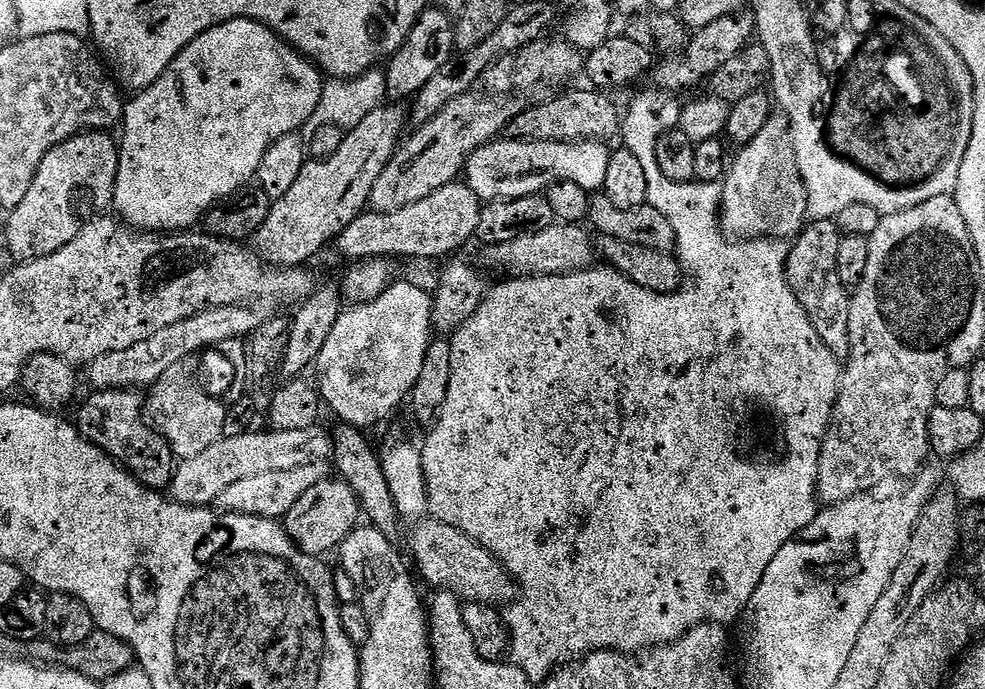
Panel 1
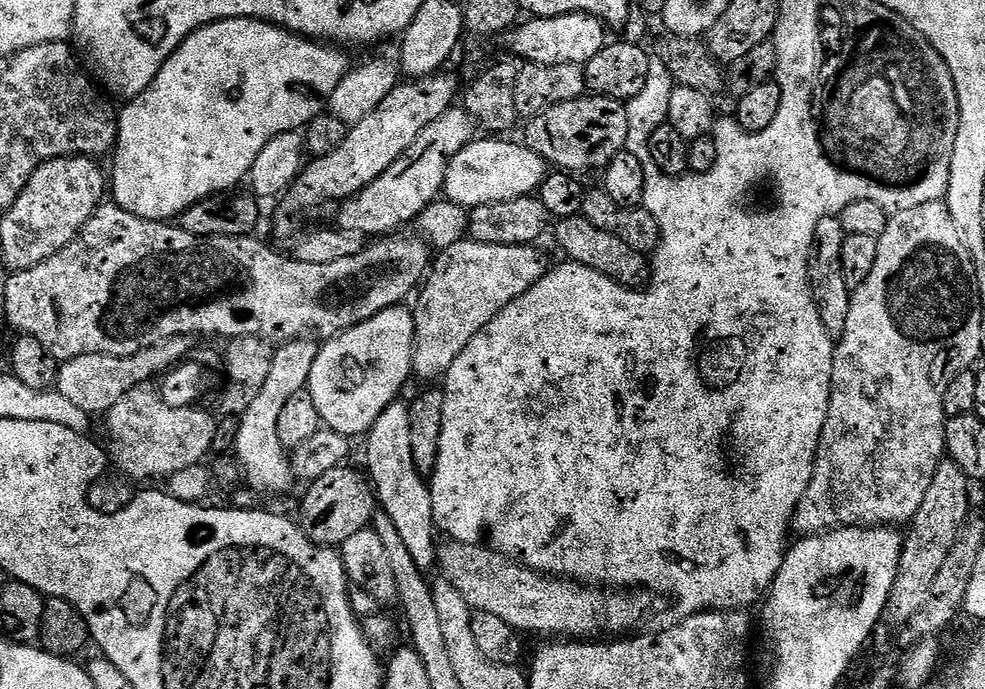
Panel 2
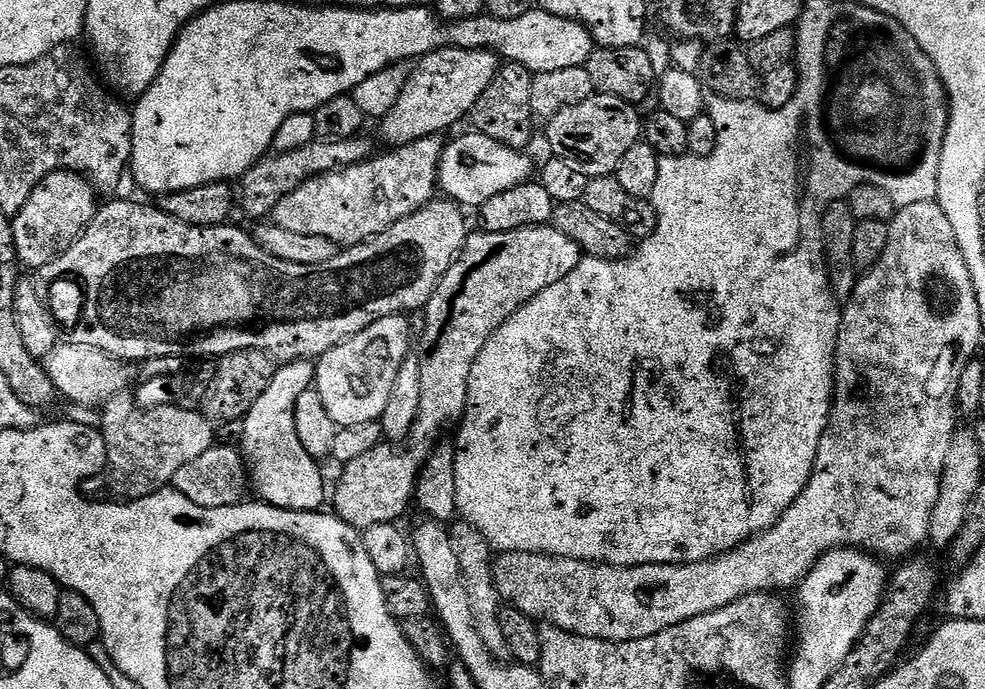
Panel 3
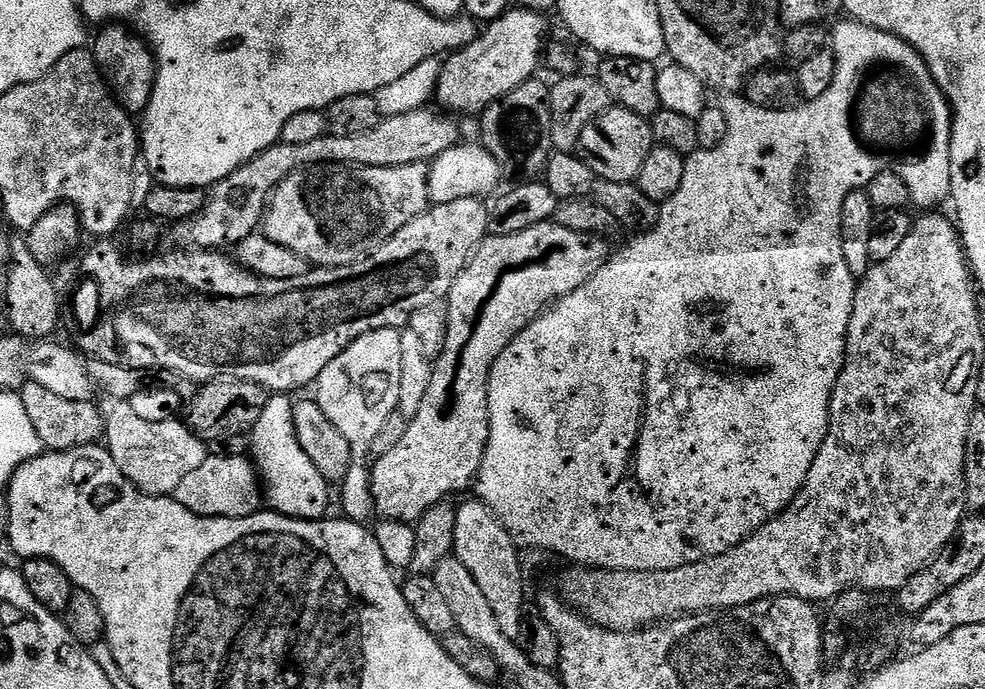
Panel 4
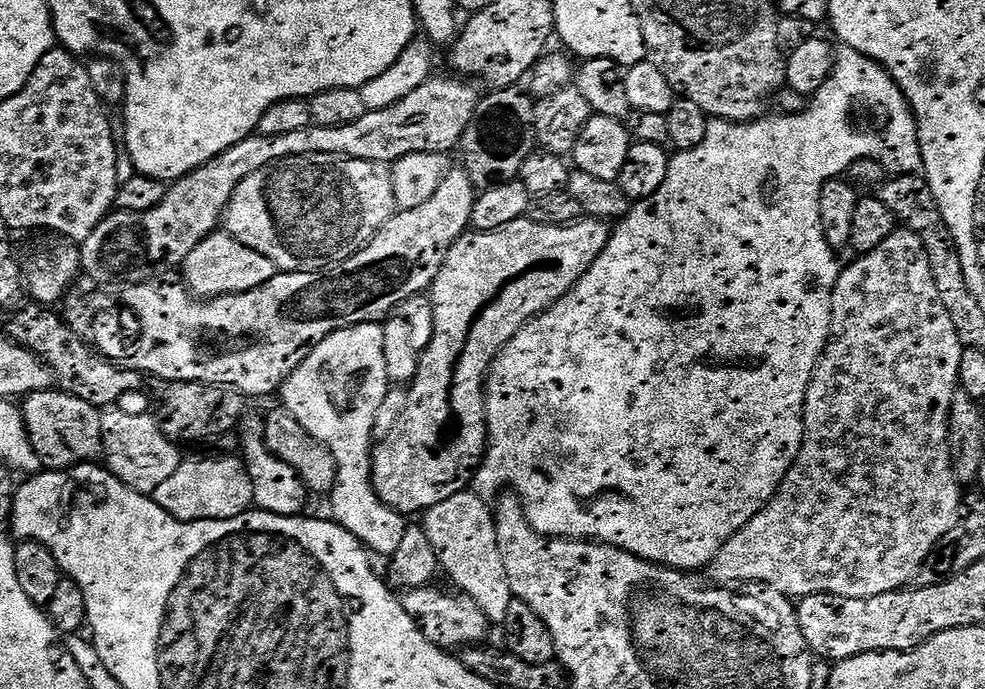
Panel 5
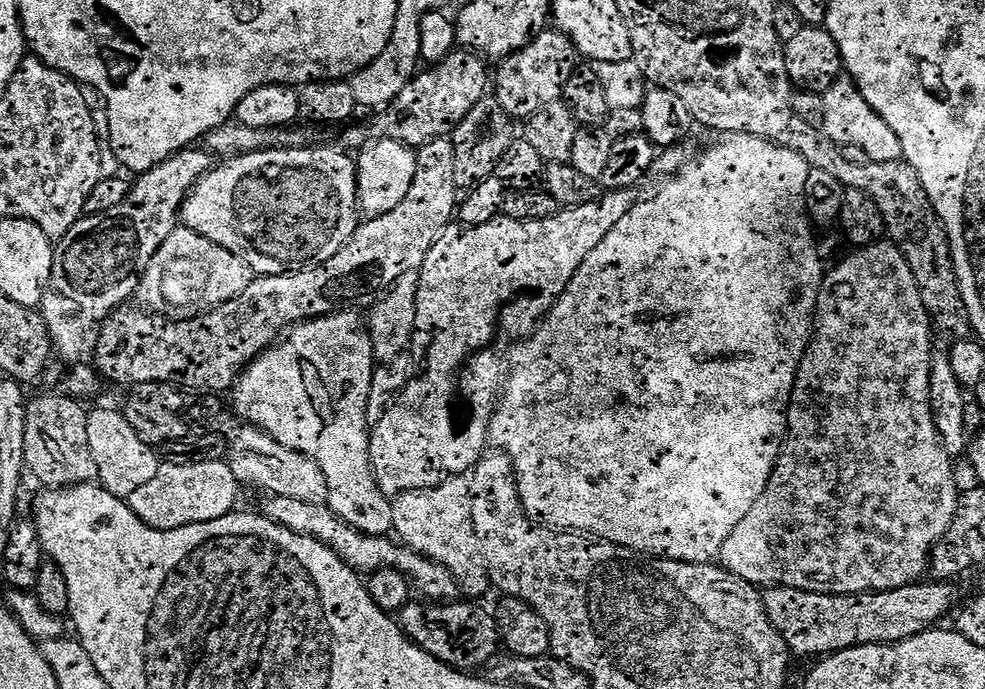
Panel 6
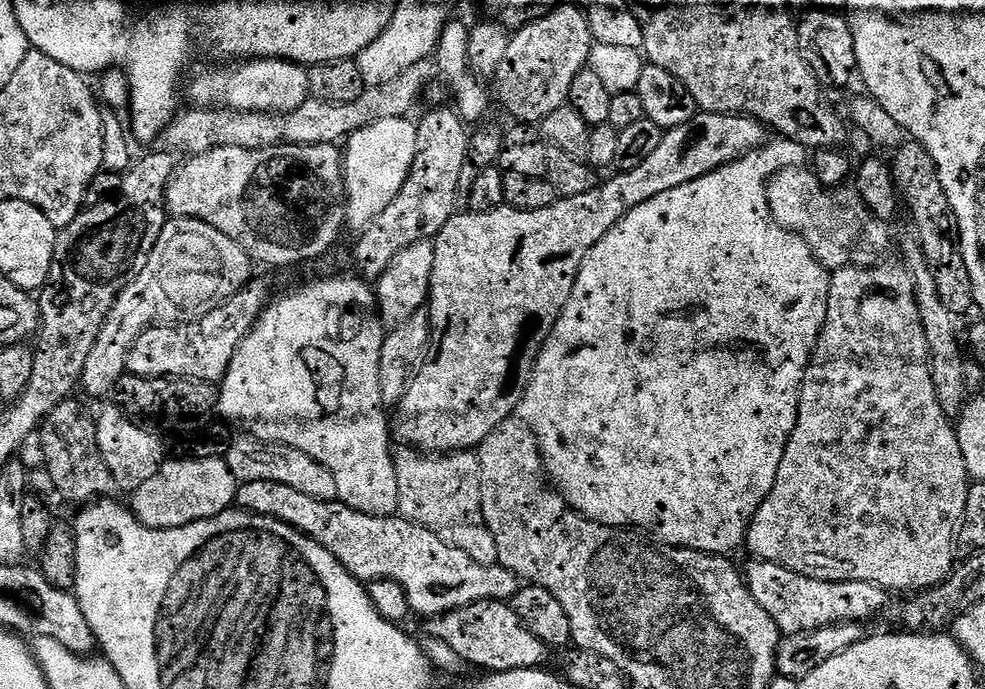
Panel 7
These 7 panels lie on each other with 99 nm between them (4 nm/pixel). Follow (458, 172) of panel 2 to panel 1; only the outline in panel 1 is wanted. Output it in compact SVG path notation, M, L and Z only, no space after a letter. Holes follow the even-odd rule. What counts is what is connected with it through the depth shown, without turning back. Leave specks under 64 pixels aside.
M497 138L482 145L466 161L466 183L484 202L535 196L560 180L578 182L589 194L604 188L613 153L599 140L517 140Z

